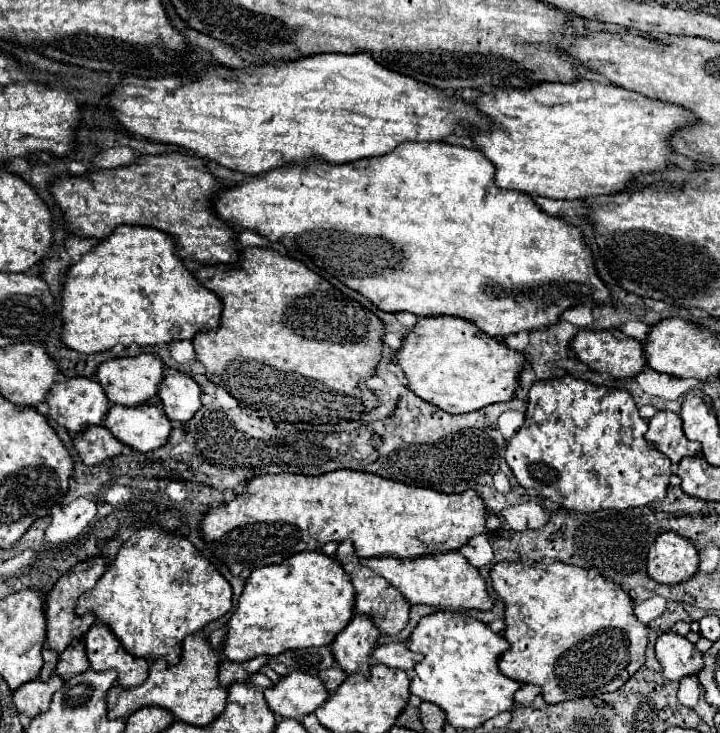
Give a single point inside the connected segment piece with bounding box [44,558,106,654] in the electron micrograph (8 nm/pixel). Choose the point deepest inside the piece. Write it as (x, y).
(63, 625)

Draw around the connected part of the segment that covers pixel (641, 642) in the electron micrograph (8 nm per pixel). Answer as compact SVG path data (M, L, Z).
M498 562L490 570L490 578L494 592L506 606L504 638L510 644L498 660L498 668L504 676L516 682L538 686L548 704L614 692L644 664L648 628L634 616L630 596L622 588L614 588L602 576L588 578L584 568L564 562L532 566L520 562Z

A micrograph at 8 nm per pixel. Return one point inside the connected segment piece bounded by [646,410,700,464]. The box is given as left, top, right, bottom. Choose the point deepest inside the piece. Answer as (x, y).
(665, 433)

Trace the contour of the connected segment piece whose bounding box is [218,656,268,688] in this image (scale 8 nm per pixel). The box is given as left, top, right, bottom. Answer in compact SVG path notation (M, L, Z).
M258 656L254 660L246 660L246 662L230 662L230 660L222 660L220 662L220 670L218 670L218 680L224 688L228 688L234 682L244 682L248 680L250 674L258 672L260 666L264 666L268 662L266 656Z

